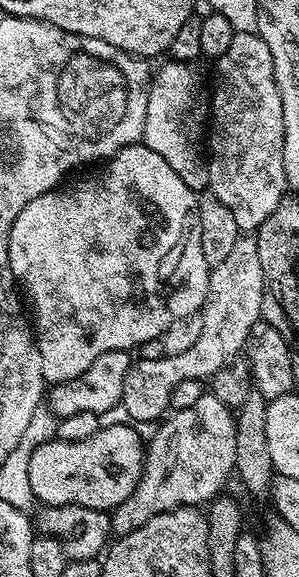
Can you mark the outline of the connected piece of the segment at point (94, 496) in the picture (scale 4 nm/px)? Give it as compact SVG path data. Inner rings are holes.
M100 426L90 439L67 442L53 438L29 459L29 485L40 504L56 507L72 503L110 512L134 491L145 466L145 443L131 427Z

